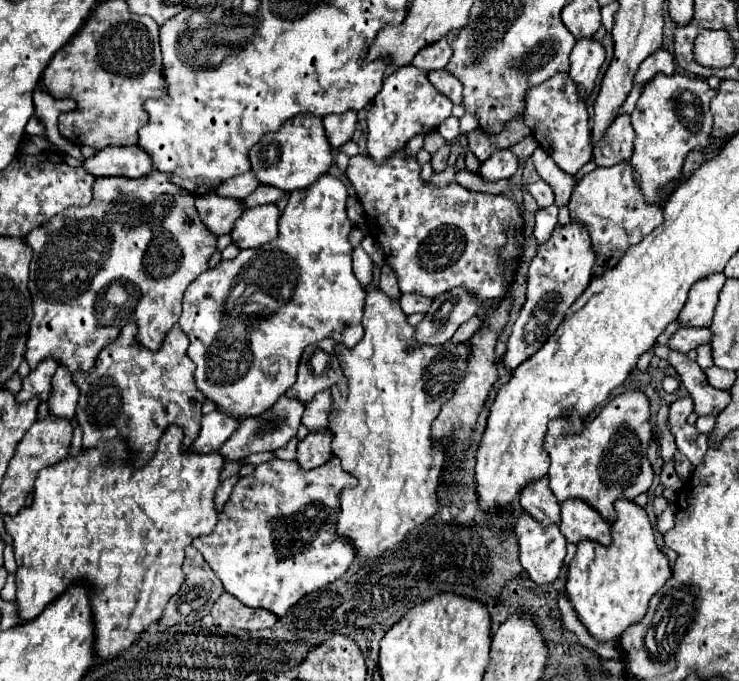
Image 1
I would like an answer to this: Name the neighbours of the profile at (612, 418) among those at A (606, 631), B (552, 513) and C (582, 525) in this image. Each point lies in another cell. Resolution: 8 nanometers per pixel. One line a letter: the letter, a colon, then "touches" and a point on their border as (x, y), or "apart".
A: touches (614, 507)
B: touches (551, 489)
C: touches (590, 504)

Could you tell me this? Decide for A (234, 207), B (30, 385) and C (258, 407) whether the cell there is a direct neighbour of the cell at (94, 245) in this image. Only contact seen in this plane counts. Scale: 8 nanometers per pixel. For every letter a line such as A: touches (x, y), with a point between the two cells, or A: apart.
A: touches (203, 220)
B: touches (47, 356)
C: touches (184, 293)

